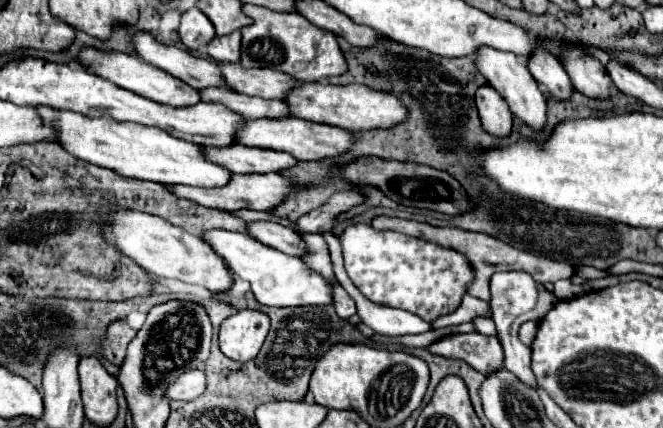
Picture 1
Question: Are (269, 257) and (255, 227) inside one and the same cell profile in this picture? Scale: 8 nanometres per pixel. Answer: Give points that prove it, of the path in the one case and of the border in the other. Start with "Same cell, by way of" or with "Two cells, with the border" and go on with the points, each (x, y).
Two cells, with the border (247, 233), (262, 244), (266, 244), (266, 246), (271, 246), (288, 256), (297, 256), (304, 259)

